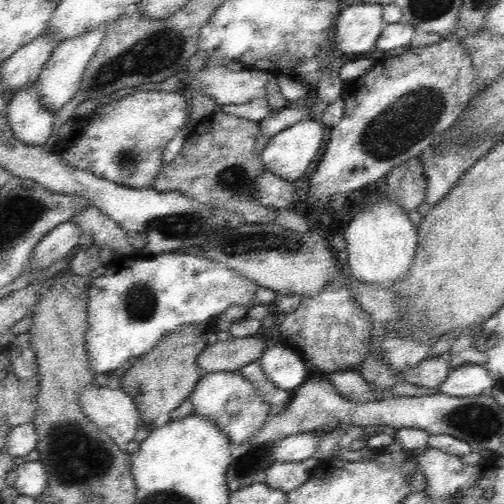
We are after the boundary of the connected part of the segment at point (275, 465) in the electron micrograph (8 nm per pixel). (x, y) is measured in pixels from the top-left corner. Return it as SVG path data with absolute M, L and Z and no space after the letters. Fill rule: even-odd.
M313 456L302 462L273 462L266 469L265 483L270 488L285 493L296 490L310 478L310 473L316 464L318 464L318 459Z

